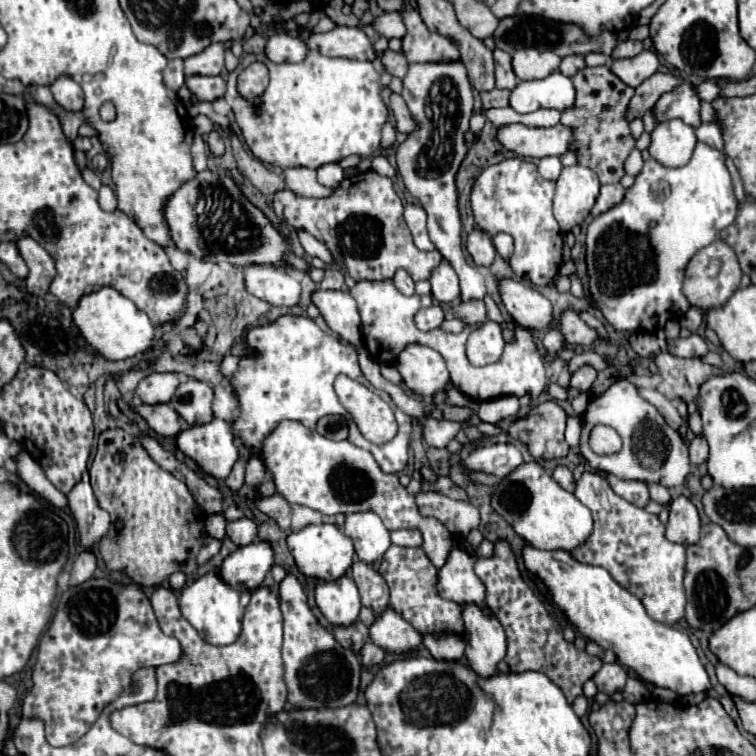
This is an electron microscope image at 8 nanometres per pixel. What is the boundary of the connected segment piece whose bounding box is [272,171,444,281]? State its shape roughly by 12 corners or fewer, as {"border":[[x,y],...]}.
{"border":[[346,177],[330,197],[284,189],[278,215],[354,281],[444,261],[416,249],[392,181]]}

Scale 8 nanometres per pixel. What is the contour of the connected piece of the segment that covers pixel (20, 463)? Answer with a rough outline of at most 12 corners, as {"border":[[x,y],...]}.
{"border":[[26,451],[16,457],[20,479],[54,507],[66,507],[60,493]]}

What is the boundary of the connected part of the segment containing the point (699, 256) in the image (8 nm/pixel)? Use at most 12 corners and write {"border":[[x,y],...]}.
{"border":[[716,239],[686,267],[684,295],[700,311],[740,285],[732,247]]}

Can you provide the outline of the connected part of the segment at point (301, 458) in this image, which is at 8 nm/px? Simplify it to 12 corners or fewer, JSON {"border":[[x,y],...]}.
{"border":[[296,421],[264,439],[278,493],[324,515],[416,529],[434,567],[460,547],[370,451]]}

